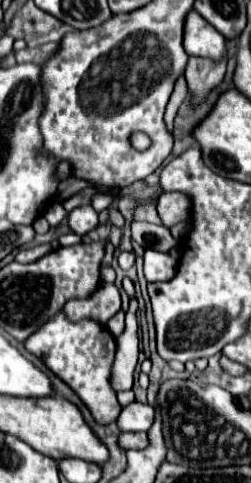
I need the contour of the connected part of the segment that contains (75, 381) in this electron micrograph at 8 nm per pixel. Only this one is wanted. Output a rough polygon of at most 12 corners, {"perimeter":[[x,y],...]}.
{"perimeter":[[63,311],[25,349],[101,425],[121,405],[109,381],[115,337]]}

